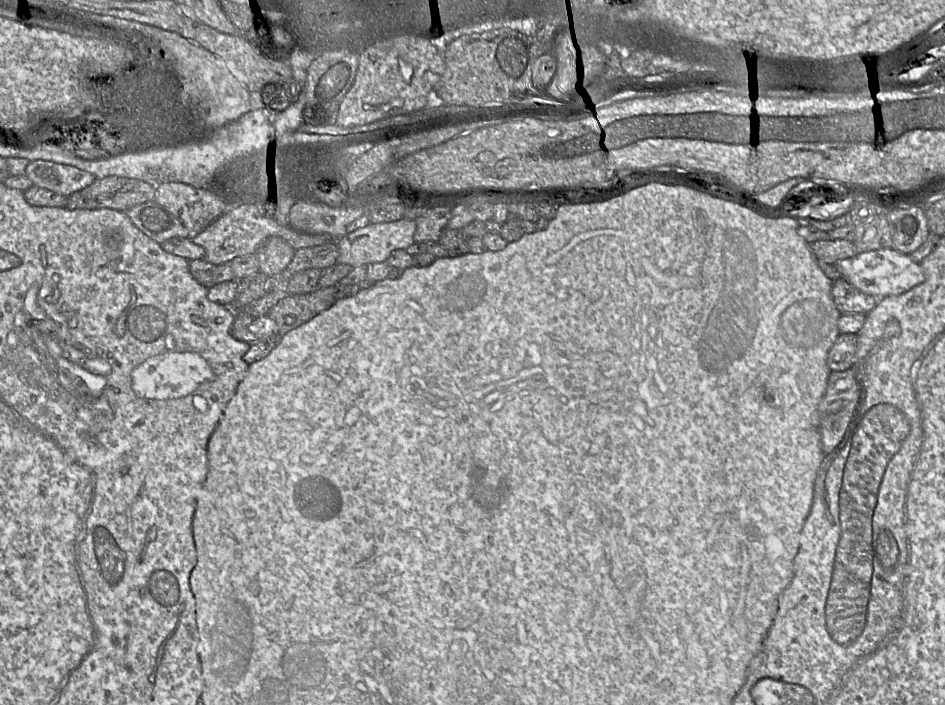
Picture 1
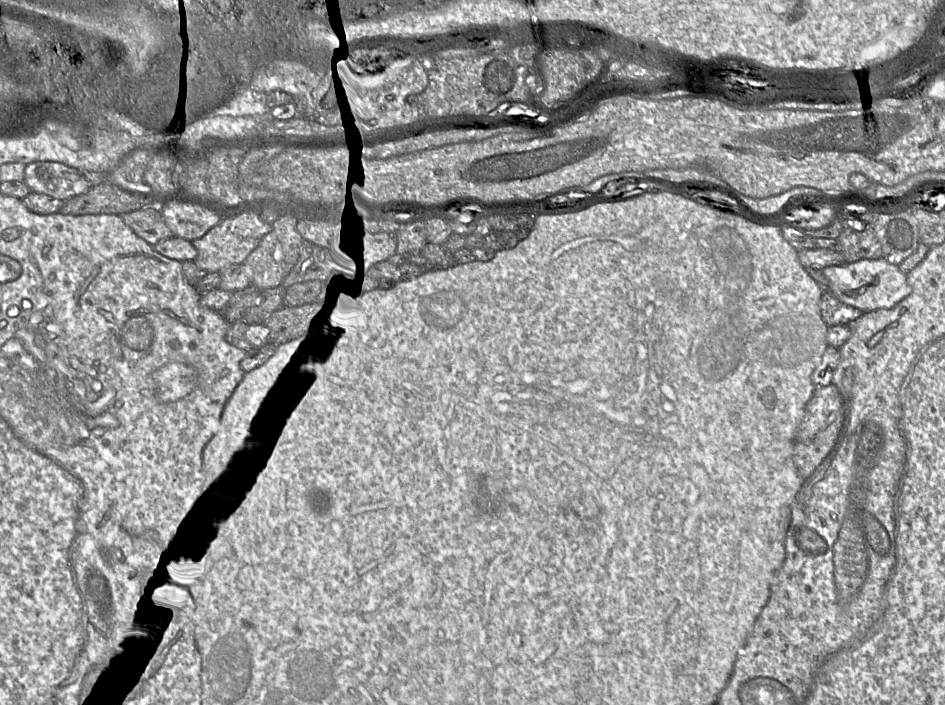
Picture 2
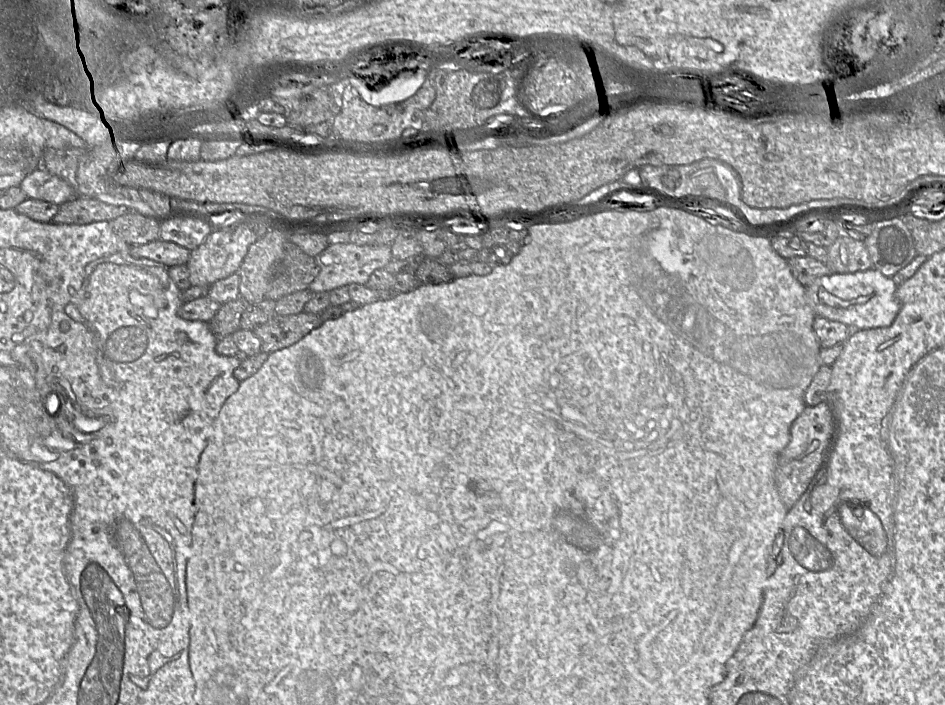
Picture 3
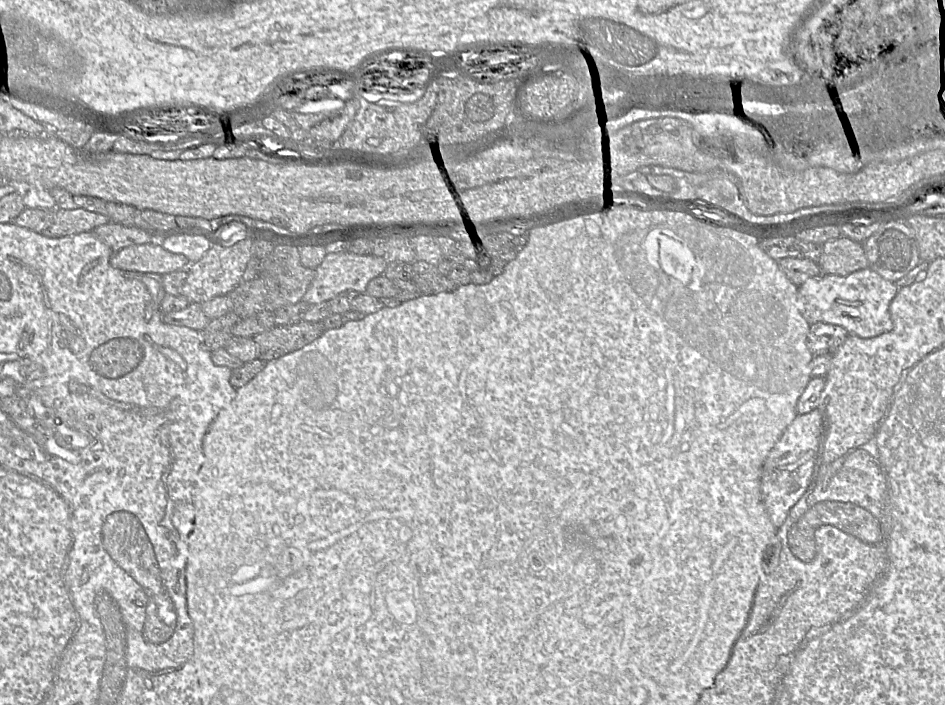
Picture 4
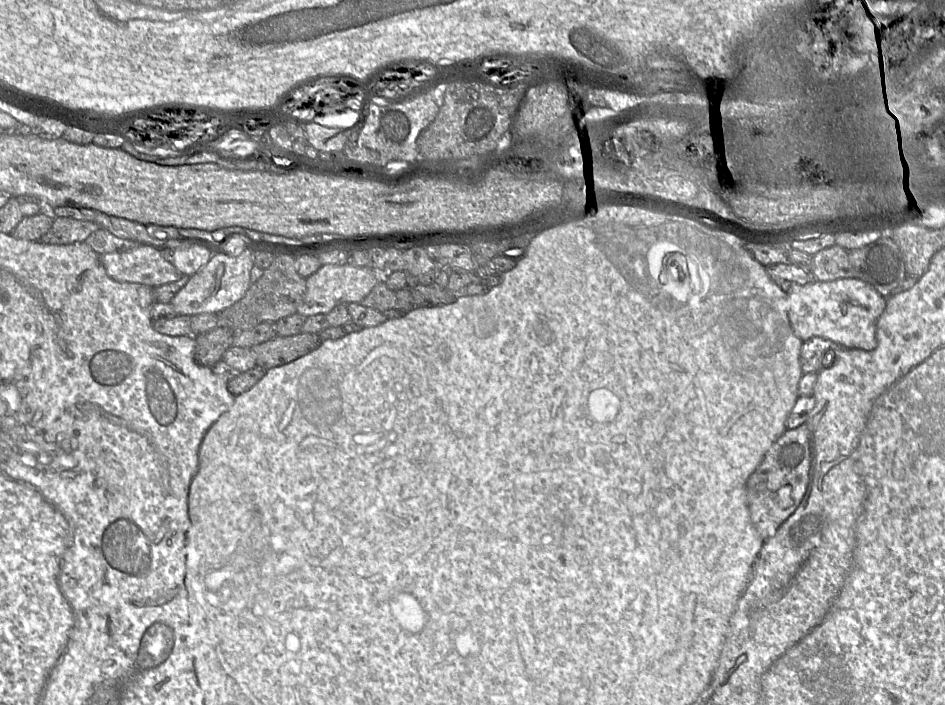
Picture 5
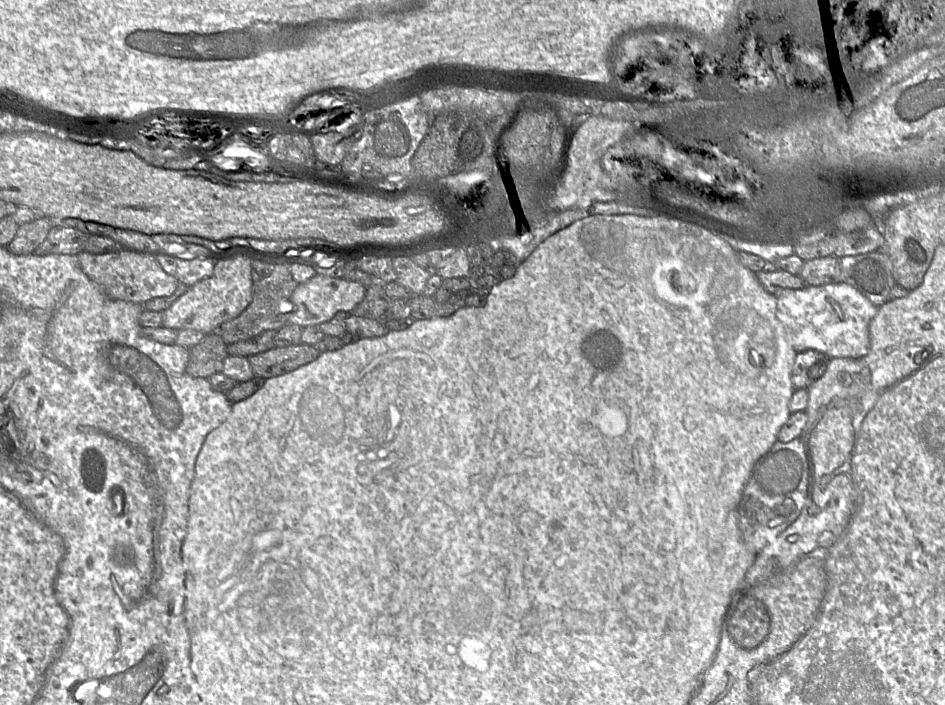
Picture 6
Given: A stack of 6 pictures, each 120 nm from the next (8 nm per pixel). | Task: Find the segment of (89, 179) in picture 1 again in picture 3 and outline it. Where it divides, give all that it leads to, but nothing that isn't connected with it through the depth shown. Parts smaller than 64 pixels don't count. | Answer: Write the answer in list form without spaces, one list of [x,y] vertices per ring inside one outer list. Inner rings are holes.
[[[43,167],[27,174],[20,188],[28,198],[50,202],[58,206],[74,198],[71,185],[62,178],[49,173]]]

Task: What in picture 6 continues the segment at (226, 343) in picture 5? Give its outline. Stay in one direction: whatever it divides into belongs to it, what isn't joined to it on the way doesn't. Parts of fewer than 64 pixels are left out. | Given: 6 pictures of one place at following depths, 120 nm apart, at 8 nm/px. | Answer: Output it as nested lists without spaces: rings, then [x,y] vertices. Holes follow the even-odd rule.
[[[218,332],[206,334],[201,341],[189,348],[186,372],[192,377],[208,378],[221,371],[227,356],[227,345]]]

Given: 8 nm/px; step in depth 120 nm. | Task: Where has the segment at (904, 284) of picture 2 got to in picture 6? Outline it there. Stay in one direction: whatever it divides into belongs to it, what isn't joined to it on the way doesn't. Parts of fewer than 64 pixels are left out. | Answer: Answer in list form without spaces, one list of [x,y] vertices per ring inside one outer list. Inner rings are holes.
[[[844,283],[821,286],[806,285],[801,289],[785,289],[771,293],[777,297],[777,311],[785,327],[789,343],[798,352],[816,350],[830,358],[862,358],[870,350],[870,323],[881,306],[876,306],[855,287]]]

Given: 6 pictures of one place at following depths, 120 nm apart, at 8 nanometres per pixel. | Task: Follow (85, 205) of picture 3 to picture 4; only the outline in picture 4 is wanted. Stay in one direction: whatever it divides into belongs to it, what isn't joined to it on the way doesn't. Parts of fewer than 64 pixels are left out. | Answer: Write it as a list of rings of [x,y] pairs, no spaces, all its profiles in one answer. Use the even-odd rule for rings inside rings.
[[[55,209],[53,223],[42,234],[49,238],[58,238],[83,232],[91,232],[95,228],[111,222],[110,218],[100,213],[77,209]]]

